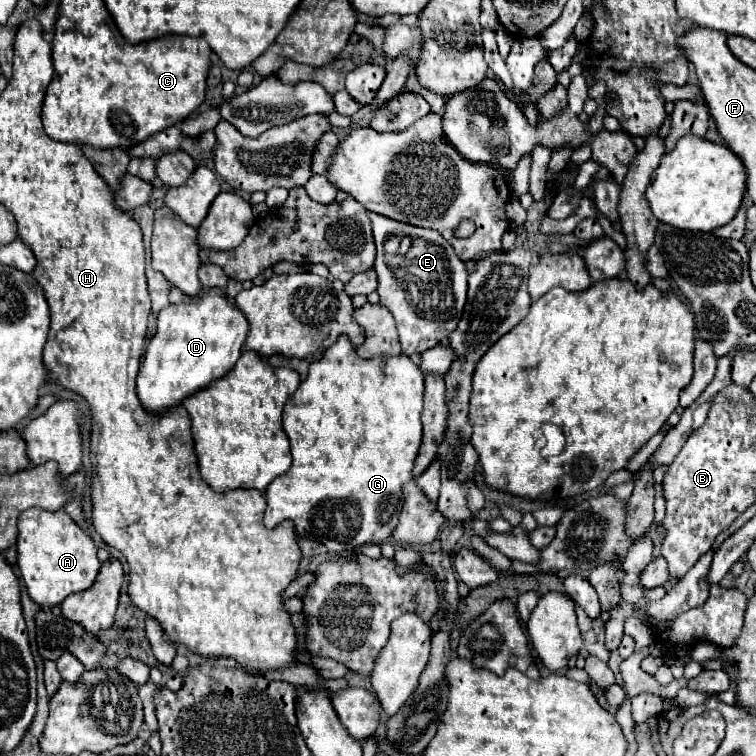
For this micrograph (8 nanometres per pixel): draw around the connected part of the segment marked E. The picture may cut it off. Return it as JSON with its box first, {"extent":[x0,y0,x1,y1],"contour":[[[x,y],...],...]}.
{"extent":[368,213,468,355],"contour":[[[368,213],[368,215],[372,221],[372,229],[374,229],[374,241],[378,247],[374,271],[378,273],[380,303],[386,309],[390,309],[396,319],[402,353],[406,353],[406,355],[424,353],[426,349],[438,345],[440,339],[448,337],[462,317],[462,309],[466,303],[466,289],[468,289],[466,265],[464,265],[464,261],[458,259],[458,255],[454,253],[450,243],[444,241],[436,231],[390,221],[388,217],[382,217],[376,213]]]}

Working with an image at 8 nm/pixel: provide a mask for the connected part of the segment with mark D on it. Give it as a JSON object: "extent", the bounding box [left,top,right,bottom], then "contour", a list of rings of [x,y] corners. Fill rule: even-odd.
{"extent":[138,289,248,413],"contour":[[[202,289],[198,299],[182,301],[178,305],[168,305],[162,311],[158,311],[158,323],[156,333],[152,335],[146,355],[138,373],[138,397],[146,411],[150,413],[162,413],[170,407],[180,405],[188,395],[204,389],[206,385],[218,381],[224,377],[238,357],[244,351],[244,341],[248,335],[248,321],[242,315],[242,311],[234,305],[234,301],[228,299],[228,295],[222,293],[222,289]]]}

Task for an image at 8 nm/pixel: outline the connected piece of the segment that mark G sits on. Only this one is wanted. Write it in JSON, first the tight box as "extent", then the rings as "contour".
{"extent":[264,337,424,553],"contour":[[[340,337],[330,349],[324,351],[322,359],[312,361],[308,369],[308,377],[298,385],[298,389],[292,393],[288,403],[284,405],[284,431],[290,441],[290,451],[292,451],[292,467],[288,473],[280,475],[274,479],[264,497],[266,497],[266,513],[264,513],[264,525],[274,529],[274,525],[280,525],[284,519],[294,521],[296,535],[298,537],[312,537],[318,539],[326,545],[330,553],[344,553],[344,551],[354,551],[358,545],[364,543],[382,543],[386,541],[392,531],[398,525],[398,517],[402,511],[402,485],[406,481],[412,481],[412,467],[414,459],[418,455],[420,443],[422,443],[422,423],[420,423],[420,413],[422,413],[422,393],[424,393],[424,375],[422,371],[406,357],[376,357],[376,359],[360,359],[354,345],[350,343],[348,337]]]}

